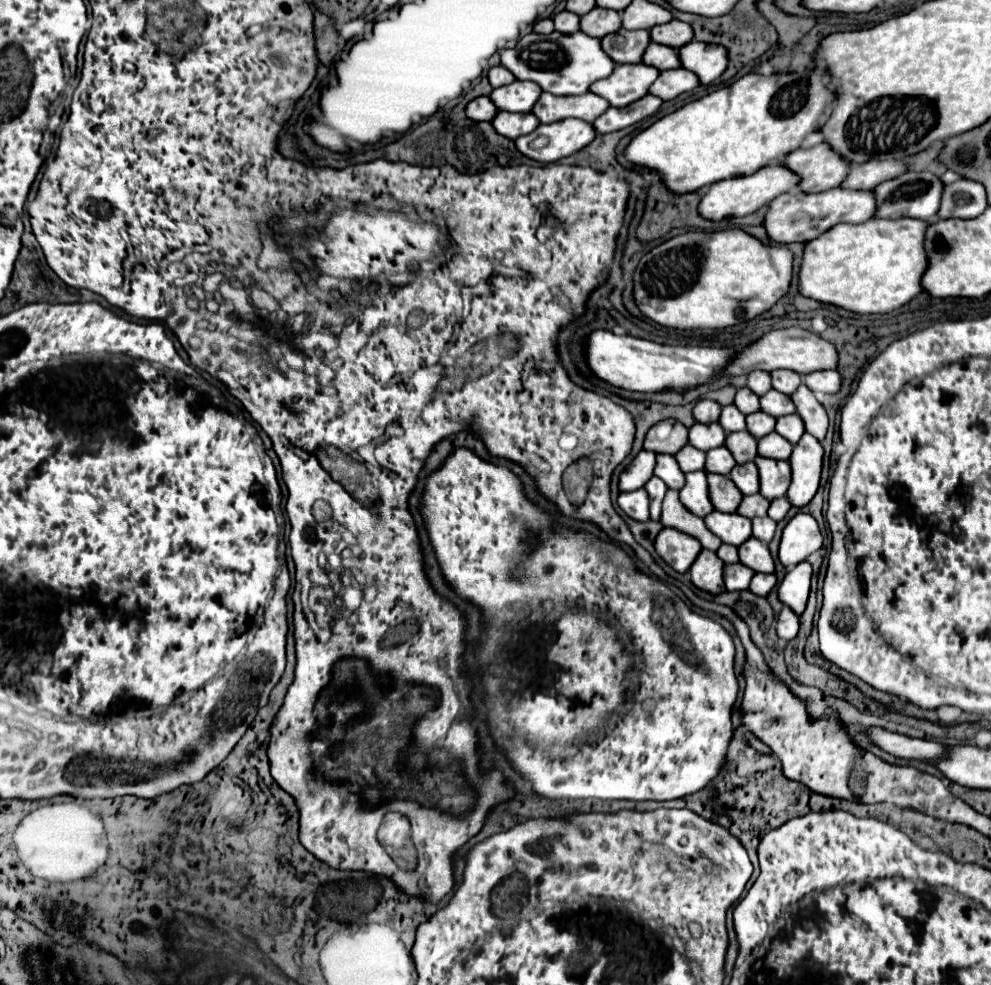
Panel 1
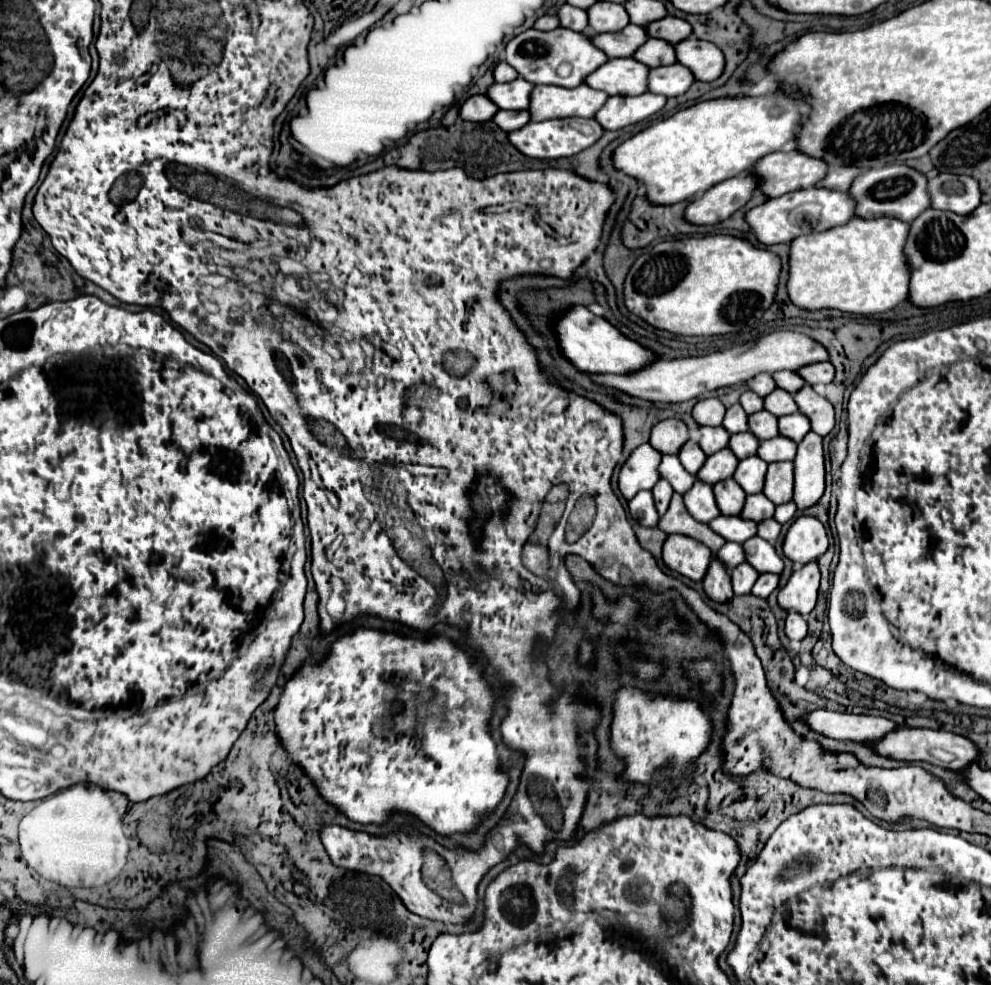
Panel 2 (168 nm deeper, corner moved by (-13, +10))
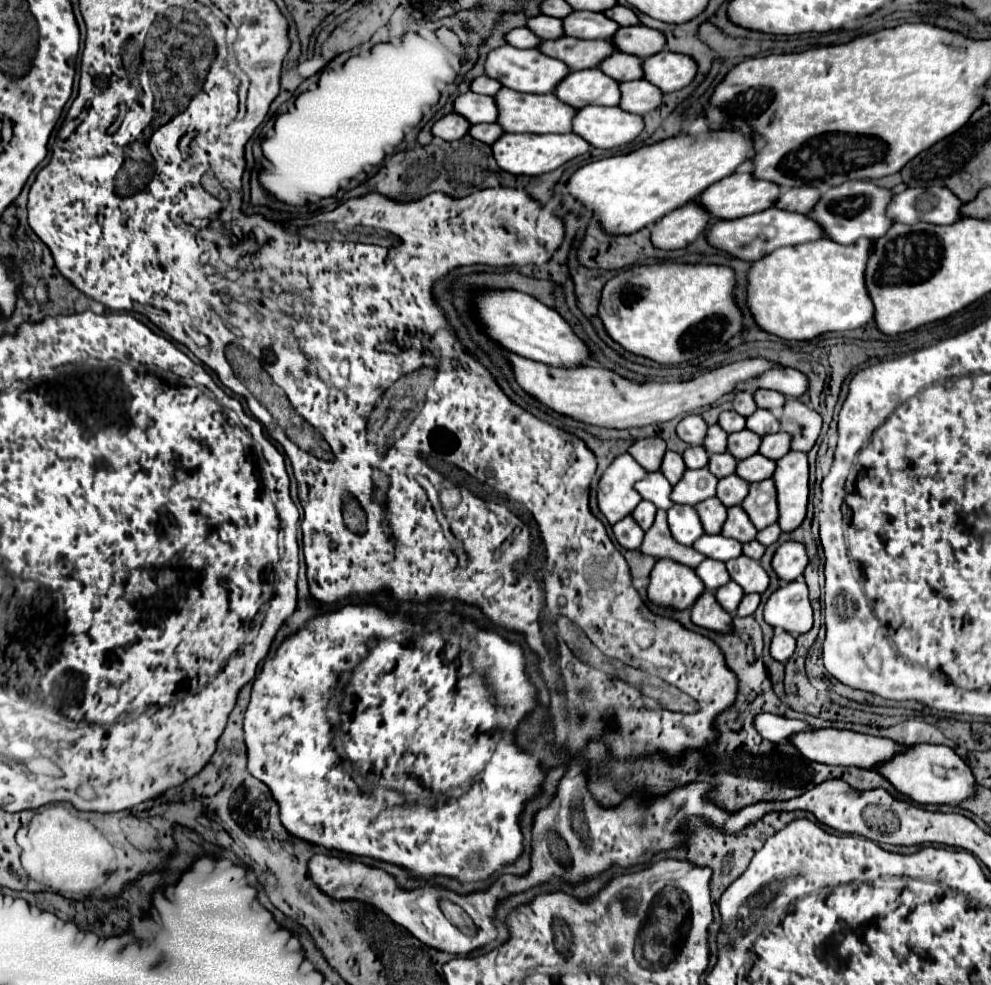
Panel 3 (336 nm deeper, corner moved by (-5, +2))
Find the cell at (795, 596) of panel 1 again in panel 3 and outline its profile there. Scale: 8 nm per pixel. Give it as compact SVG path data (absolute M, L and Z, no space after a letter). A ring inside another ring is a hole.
M802 580L782 584L764 606L764 620L772 628L782 628L790 634L806 634L812 624L812 606L808 588Z

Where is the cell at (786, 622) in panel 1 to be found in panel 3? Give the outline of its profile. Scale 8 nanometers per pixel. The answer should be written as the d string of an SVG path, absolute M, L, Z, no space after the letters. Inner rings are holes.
M774 630L774 638L772 638L772 644L770 644L770 656L778 662L786 662L792 652L796 648L796 640L792 634L784 632L784 630Z

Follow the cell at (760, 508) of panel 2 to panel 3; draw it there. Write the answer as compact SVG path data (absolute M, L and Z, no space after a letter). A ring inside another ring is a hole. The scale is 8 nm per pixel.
M732 506L728 508L728 518L722 526L722 536L726 538L734 538L738 542L750 542L756 538L756 530L750 522L750 518L746 518L746 512L740 506Z

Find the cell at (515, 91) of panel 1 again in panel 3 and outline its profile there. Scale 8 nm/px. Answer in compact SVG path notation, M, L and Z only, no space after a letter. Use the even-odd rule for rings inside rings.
M474 92L460 94L454 100L454 112L464 116L470 124L480 124L480 122L494 122L498 116L498 108L494 106L492 96L478 96Z

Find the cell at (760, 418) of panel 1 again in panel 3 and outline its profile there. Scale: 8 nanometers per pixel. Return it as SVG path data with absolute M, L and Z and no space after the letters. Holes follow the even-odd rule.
M742 430L742 432L734 432L728 436L728 448L726 452L732 454L736 460L744 460L750 458L752 454L758 452L760 440L756 434L750 434L750 430Z

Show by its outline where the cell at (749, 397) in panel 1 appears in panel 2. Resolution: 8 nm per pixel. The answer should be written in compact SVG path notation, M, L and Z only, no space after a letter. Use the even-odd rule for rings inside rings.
M746 390L746 392L742 394L742 398L740 398L740 404L742 404L742 408L744 408L748 414L754 414L754 412L758 412L758 410L764 408L764 398L758 396L758 394L752 392L752 390Z

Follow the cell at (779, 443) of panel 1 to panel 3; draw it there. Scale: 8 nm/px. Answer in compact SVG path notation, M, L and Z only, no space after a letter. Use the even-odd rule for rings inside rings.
M754 454L754 456L738 462L736 474L738 474L742 480L746 480L748 484L754 484L754 482L762 482L762 480L766 480L766 478L772 478L774 466L776 466L774 460L762 458L762 454Z

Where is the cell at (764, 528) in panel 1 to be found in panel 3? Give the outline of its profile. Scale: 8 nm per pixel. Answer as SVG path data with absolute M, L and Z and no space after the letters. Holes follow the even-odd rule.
M756 540L746 542L746 544L742 546L742 554L748 556L748 558L752 558L752 560L760 560L762 554L764 554L764 550L766 550L766 548L764 548L760 542L756 542Z

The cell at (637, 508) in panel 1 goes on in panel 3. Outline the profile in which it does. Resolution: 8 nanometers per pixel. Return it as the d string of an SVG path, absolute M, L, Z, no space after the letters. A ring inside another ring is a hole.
M626 516L622 522L612 526L612 532L618 540L618 544L626 550L638 550L644 538L644 532L638 530L638 526L634 526L634 520L630 516Z

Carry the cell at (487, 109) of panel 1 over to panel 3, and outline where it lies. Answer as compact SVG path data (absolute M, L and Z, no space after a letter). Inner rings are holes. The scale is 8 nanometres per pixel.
M446 114L444 118L440 118L434 126L432 126L432 136L442 138L446 142L458 140L468 132L470 124L464 118L458 118L458 114Z

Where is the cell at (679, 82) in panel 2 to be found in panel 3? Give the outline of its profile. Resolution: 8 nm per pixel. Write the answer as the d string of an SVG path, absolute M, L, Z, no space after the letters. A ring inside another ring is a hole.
M632 80L620 84L620 108L630 114L646 114L650 110L656 110L662 104L662 92L656 90L656 86L650 86L650 82L644 80Z

